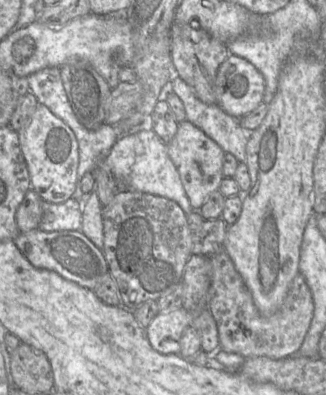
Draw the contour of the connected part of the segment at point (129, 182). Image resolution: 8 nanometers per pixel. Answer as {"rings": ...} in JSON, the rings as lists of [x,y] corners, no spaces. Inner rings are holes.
{"rings":[[[144,128],[138,132],[121,135],[104,159],[114,178],[126,189],[149,193],[175,201],[186,215],[194,212],[179,173],[169,157],[165,144],[152,128]],[[141,143],[145,151],[142,155],[135,153],[135,145]]]}

